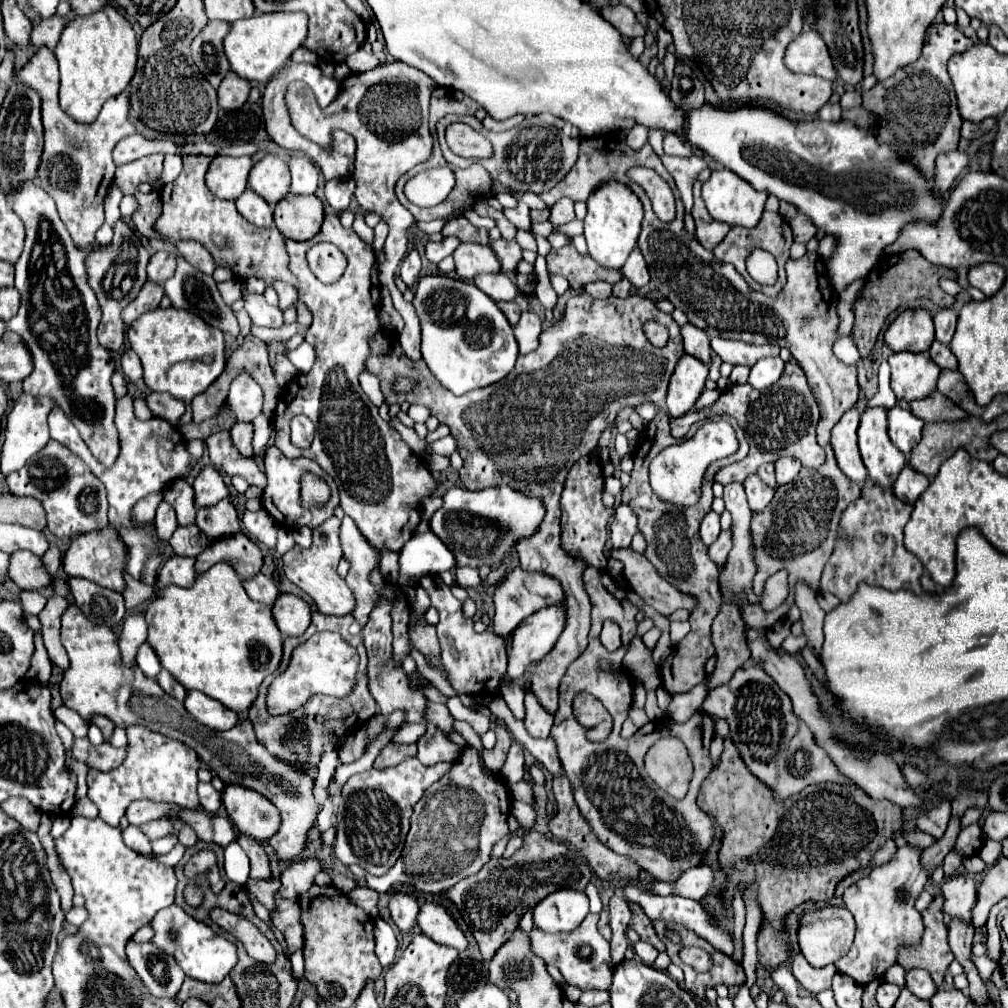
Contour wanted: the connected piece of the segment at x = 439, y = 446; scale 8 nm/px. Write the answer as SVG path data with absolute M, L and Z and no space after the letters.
M447 435L447 437L431 443L431 451L439 453L439 455L445 455L445 457L451 457L451 453L455 453L459 449L457 449L457 441L453 441L453 437Z

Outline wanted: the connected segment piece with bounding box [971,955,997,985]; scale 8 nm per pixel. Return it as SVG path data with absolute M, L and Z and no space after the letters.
M971 955L973 959L973 965L977 967L979 975L987 985L991 985L987 979L992 976L994 970L997 967L997 963L991 959L991 957L977 957L977 955Z

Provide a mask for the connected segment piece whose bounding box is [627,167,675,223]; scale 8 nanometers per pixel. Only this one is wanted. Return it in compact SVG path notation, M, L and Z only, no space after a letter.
M633 167L627 171L627 177L645 189L647 197L651 199L653 211L661 221L671 223L675 219L673 191L657 173L653 173L651 169L645 169L645 167Z

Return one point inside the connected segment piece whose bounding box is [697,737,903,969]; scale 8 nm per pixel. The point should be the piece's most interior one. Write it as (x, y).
(797, 850)

